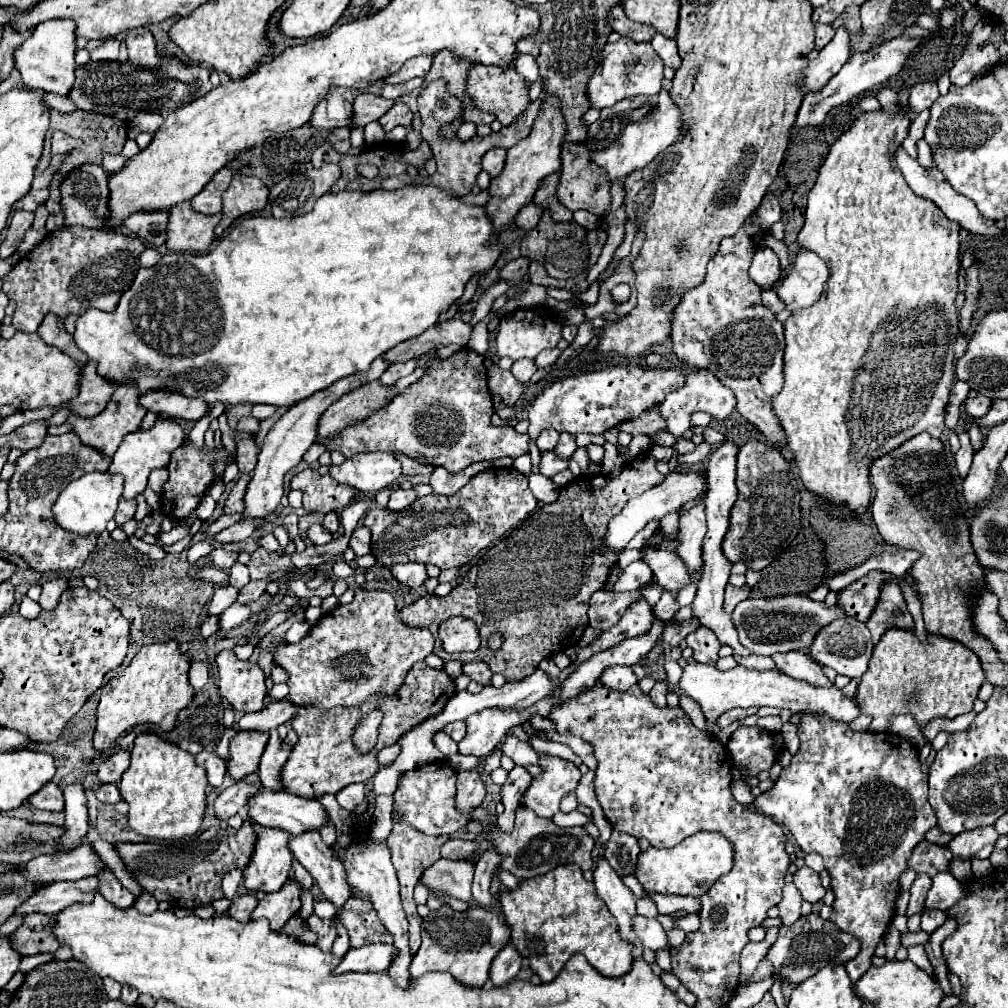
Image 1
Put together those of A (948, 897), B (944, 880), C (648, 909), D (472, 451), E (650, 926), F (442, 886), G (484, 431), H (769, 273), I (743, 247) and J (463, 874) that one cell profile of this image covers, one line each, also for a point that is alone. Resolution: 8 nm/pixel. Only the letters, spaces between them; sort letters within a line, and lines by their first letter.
A B
C
D G
E
F J
H
I

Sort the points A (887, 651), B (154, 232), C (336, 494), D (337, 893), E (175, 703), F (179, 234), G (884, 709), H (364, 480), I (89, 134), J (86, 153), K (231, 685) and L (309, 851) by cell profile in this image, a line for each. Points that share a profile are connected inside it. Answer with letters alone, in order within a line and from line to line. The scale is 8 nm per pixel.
A G
B
C
D L
E
F
H
I J
K

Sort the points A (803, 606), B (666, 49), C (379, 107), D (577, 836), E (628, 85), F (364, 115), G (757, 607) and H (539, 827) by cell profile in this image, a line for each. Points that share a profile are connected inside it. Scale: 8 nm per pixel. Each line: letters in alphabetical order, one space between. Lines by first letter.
A G
B
C F
D H
E

